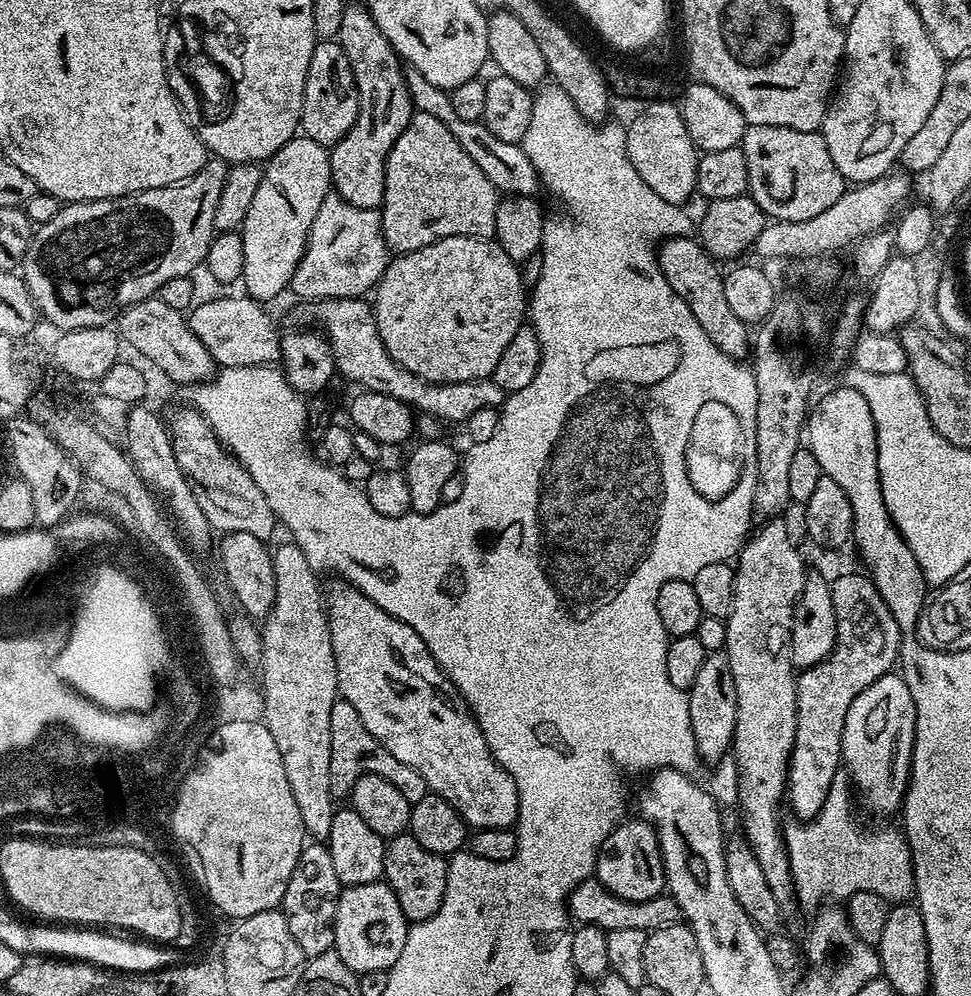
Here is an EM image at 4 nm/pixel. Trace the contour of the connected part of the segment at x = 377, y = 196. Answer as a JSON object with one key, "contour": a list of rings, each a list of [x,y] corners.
{"contour":[[[362,2],[345,3],[338,42],[346,58],[350,58],[350,70],[358,86],[360,113],[346,138],[331,145],[328,157],[332,188],[346,202],[350,202],[350,206],[379,209],[384,203],[388,151],[394,142],[398,142],[402,130],[406,130],[414,111],[404,77],[405,65]]]}

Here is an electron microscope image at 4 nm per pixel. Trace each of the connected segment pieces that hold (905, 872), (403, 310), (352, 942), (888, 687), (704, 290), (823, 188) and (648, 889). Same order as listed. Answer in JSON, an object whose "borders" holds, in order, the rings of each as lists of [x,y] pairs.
{"borders":[[[[836,776],[822,810],[813,820],[783,825],[784,845],[799,907],[816,910],[825,902],[844,902],[859,892],[878,894],[892,904],[906,904],[915,897],[912,851],[907,840],[892,828],[864,833],[852,813],[852,796],[854,800],[849,777]]],[[[447,236],[436,240],[430,246],[422,246],[422,250],[405,252],[389,259],[388,269],[382,274],[380,283],[374,289],[374,311],[378,322],[378,334],[394,362],[410,374],[418,378],[428,380],[432,384],[453,384],[454,382],[470,382],[471,380],[487,380],[491,377],[494,366],[498,366],[498,358],[502,358],[502,350],[506,350],[510,338],[518,334],[518,330],[526,320],[526,289],[520,281],[520,269],[517,261],[502,250],[502,246],[496,243],[495,239],[482,236]]],[[[375,880],[369,884],[350,884],[341,891],[338,898],[334,951],[354,973],[370,970],[387,972],[394,966],[394,962],[398,962],[402,946],[406,946],[409,927],[410,922],[402,914],[402,906],[398,906],[398,898],[394,898],[394,890],[390,890],[387,882]]],[[[889,674],[878,678],[854,702],[846,714],[846,726],[842,730],[842,764],[854,785],[855,791],[876,812],[899,813],[904,803],[904,791],[908,789],[908,775],[912,765],[912,747],[916,733],[916,707],[910,698],[910,686],[906,686],[903,676]]],[[[691,235],[669,236],[659,245],[656,261],[660,263],[662,274],[666,282],[690,306],[690,314],[698,318],[698,326],[706,333],[706,338],[722,350],[732,360],[743,361],[750,352],[750,328],[742,322],[742,318],[734,315],[726,299],[724,289],[724,272],[721,265],[709,256],[707,250],[700,243],[699,239]]],[[[750,124],[744,129],[742,147],[746,158],[748,192],[764,211],[765,216],[773,221],[806,222],[806,218],[814,218],[817,214],[822,214],[822,210],[834,206],[834,202],[838,202],[838,198],[842,198],[846,191],[844,175],[838,170],[838,166],[834,166],[834,158],[830,158],[823,131],[807,132],[790,130],[786,126]]],[[[643,818],[635,819],[625,819],[617,824],[615,830],[606,838],[606,842],[600,844],[594,878],[610,894],[630,902],[642,902],[665,891],[664,859],[652,825]]]]}

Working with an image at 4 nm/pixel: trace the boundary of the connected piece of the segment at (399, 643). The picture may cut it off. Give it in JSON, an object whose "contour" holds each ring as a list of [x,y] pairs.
{"contour":[[[339,583],[334,585],[329,592],[327,589],[326,592],[326,611],[330,642],[333,643],[334,662],[337,666],[339,695],[346,702],[350,702],[350,706],[354,706],[354,710],[358,710],[358,718],[362,718],[362,726],[366,726],[366,730],[370,730],[370,734],[374,734],[378,743],[386,750],[390,750],[390,754],[394,754],[394,758],[398,758],[398,762],[406,762],[406,766],[410,766],[410,770],[418,770],[418,774],[422,774],[422,778],[426,778],[429,793],[446,798],[446,802],[450,802],[450,806],[454,806],[454,810],[464,819],[469,829],[512,828],[518,814],[518,790],[514,786],[514,778],[510,778],[506,774],[506,770],[502,770],[502,766],[490,754],[490,746],[486,746],[486,738],[482,734],[478,722],[469,712],[468,704],[461,698],[460,691],[452,685],[448,675],[436,665],[436,660],[432,656],[432,651],[426,646],[426,642],[422,642],[422,638],[418,638],[418,634],[410,626],[406,626],[406,622],[386,614],[386,610],[382,610],[382,606],[378,606],[370,598],[366,598],[366,594],[362,594],[353,584]]]}

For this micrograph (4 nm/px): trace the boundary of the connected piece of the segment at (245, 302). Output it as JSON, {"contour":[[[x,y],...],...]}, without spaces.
{"contour":[[[247,295],[220,296],[217,300],[197,303],[186,319],[194,334],[210,350],[212,359],[221,369],[230,366],[275,365],[280,359],[281,329],[276,329],[272,316],[261,301]]]}

